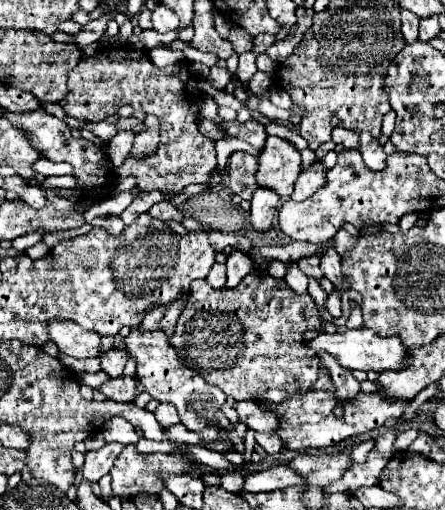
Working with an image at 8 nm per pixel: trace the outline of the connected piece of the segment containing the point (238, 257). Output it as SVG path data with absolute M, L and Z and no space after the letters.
M232 251L226 261L226 267L228 267L228 281L224 287L228 289L238 287L238 281L242 281L242 277L246 277L254 269L254 263L244 251Z

